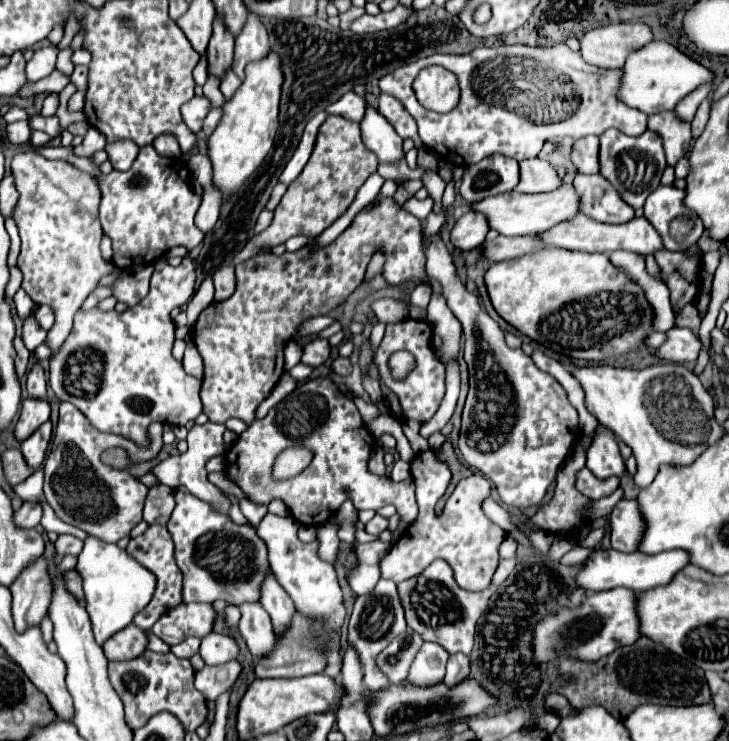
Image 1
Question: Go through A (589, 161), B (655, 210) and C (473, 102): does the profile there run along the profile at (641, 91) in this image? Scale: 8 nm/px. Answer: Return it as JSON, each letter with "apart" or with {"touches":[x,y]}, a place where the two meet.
{"A":"apart","B":"apart","C":{"touches":[623,101]}}

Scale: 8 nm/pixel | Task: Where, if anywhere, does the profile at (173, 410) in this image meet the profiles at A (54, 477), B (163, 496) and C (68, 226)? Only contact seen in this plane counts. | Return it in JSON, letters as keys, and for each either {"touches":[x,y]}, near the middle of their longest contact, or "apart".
{"A":{"touches":[112,432]},"B":"apart","C":{"touches":[68,336]}}

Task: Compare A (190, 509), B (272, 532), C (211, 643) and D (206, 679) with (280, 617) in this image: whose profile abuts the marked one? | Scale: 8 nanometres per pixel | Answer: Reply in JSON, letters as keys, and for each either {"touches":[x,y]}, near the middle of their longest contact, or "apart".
{"A":{"touches":[259,583]},"B":{"touches":[283,588]},"C":"apart","D":"apart"}

